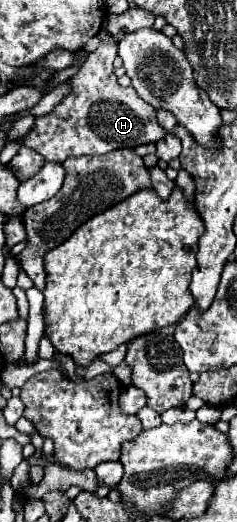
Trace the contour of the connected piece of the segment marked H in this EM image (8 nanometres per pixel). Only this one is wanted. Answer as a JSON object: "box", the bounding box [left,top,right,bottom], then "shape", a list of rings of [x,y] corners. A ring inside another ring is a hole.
{"box":[23,28,165,162],"shape":[[[103,28],[99,34],[99,48],[87,56],[83,66],[67,82],[71,92],[45,116],[35,118],[33,128],[23,138],[23,144],[39,152],[49,162],[63,162],[81,154],[107,154],[119,148],[135,148],[139,144],[157,142],[165,132],[157,120],[157,110],[139,98],[133,86],[123,88],[117,82],[111,60],[117,56],[117,44]]]}

